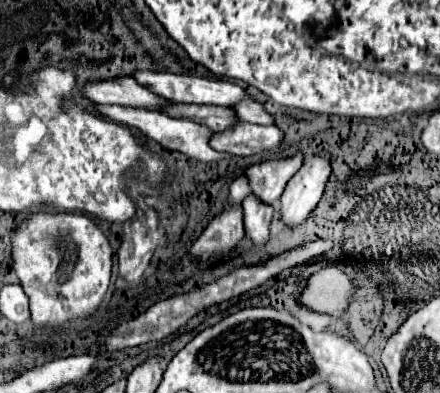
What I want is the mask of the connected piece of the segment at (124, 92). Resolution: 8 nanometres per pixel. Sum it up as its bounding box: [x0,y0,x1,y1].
[82,78,168,110]

